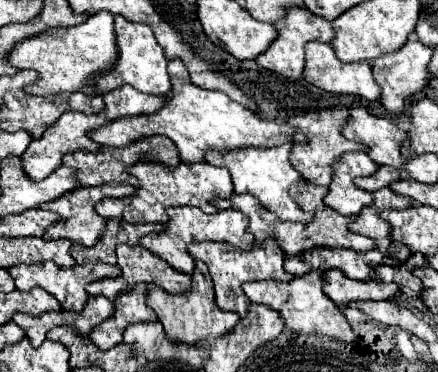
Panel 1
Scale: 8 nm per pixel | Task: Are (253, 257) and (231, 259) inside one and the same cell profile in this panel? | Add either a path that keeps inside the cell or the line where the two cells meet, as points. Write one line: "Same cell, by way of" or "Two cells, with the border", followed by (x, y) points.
Same cell, by way of (240, 263)

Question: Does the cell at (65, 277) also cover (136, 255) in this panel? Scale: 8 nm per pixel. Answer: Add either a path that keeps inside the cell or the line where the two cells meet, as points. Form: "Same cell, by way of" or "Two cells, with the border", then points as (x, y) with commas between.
Two cells, with the border (91, 295), (87, 291), (87, 287), (93, 281), (108, 278), (121, 278), (122, 269), (117, 265)

